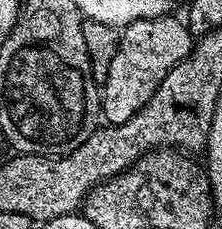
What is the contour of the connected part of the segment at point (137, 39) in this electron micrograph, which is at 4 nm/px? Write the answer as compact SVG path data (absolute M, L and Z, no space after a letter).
M172 16L140 18L123 27L120 46L114 60L110 60L110 72L102 84L103 121L114 126L129 122L151 100L160 81L191 54L193 45L189 27L175 22Z

